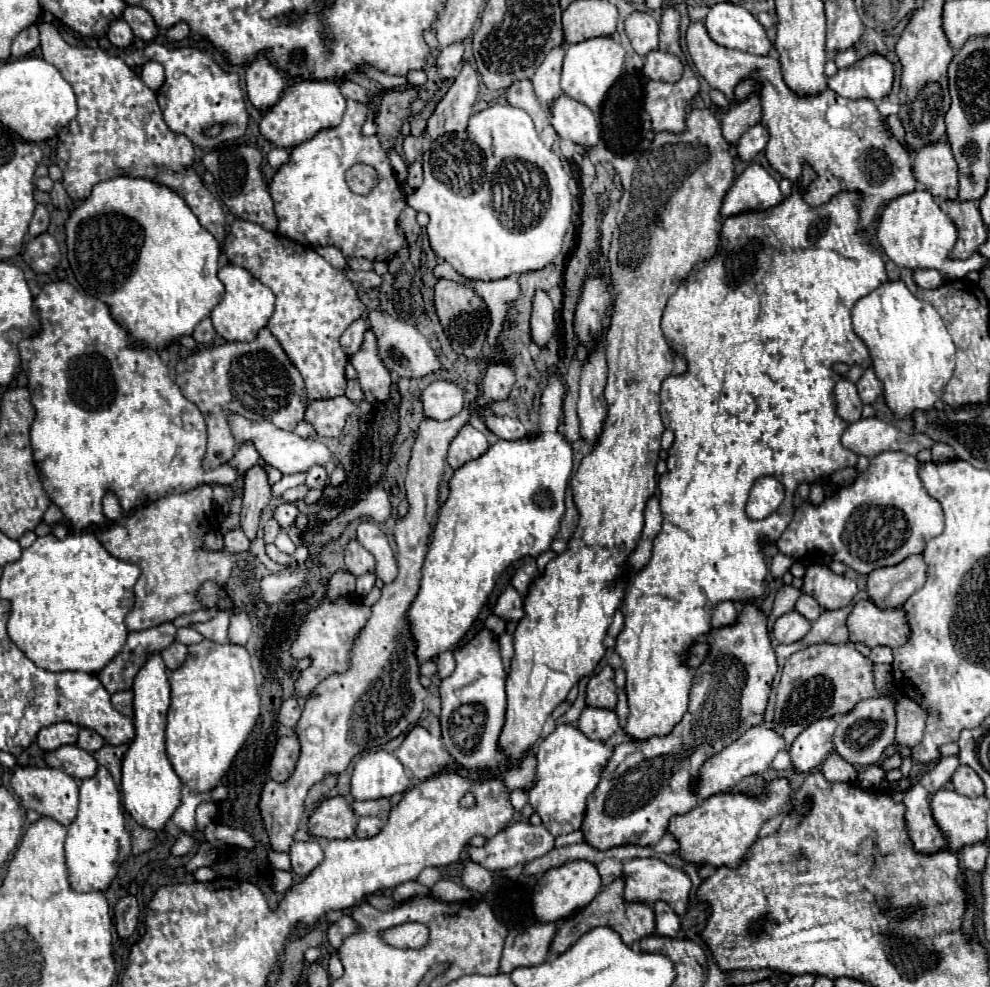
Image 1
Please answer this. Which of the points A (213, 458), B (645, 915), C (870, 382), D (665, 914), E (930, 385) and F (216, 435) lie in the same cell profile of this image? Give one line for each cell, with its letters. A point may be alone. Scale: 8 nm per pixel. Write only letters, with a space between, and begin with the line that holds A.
A F
B
C
D
E

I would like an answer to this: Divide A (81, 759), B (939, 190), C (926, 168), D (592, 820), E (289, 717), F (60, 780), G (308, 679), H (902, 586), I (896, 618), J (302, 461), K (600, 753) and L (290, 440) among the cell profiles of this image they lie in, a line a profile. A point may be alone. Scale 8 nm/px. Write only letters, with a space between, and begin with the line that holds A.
A
B C
D
E
F
G
H
I
J L
K

